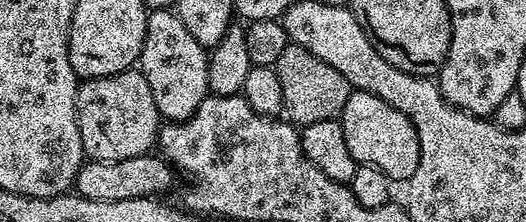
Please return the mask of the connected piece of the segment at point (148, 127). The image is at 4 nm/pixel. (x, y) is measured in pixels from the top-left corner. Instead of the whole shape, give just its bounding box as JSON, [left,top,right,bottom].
[76,68,162,162]

